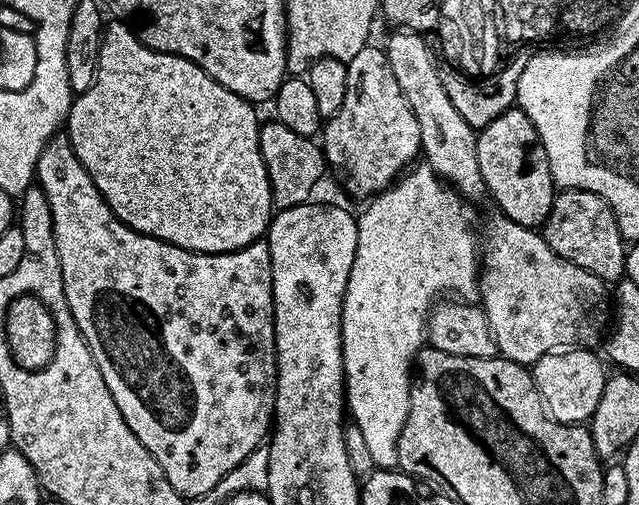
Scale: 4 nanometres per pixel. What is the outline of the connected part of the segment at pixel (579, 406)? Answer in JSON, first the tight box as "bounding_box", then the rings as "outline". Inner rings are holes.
{"bounding_box":[530,347,606,425],"outline":[[[568,347],[563,351],[542,355],[542,359],[538,359],[536,364],[531,366],[530,372],[542,395],[544,405],[553,419],[564,425],[587,422],[598,407],[598,399],[602,399],[606,380],[605,362],[600,362],[591,352],[595,353],[588,347]]]}

